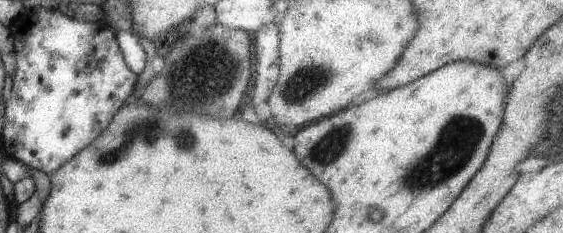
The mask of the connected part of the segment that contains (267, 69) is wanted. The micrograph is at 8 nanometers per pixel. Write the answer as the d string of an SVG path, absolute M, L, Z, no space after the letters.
M279 20L260 27L253 40L253 105L266 101L278 78Z

